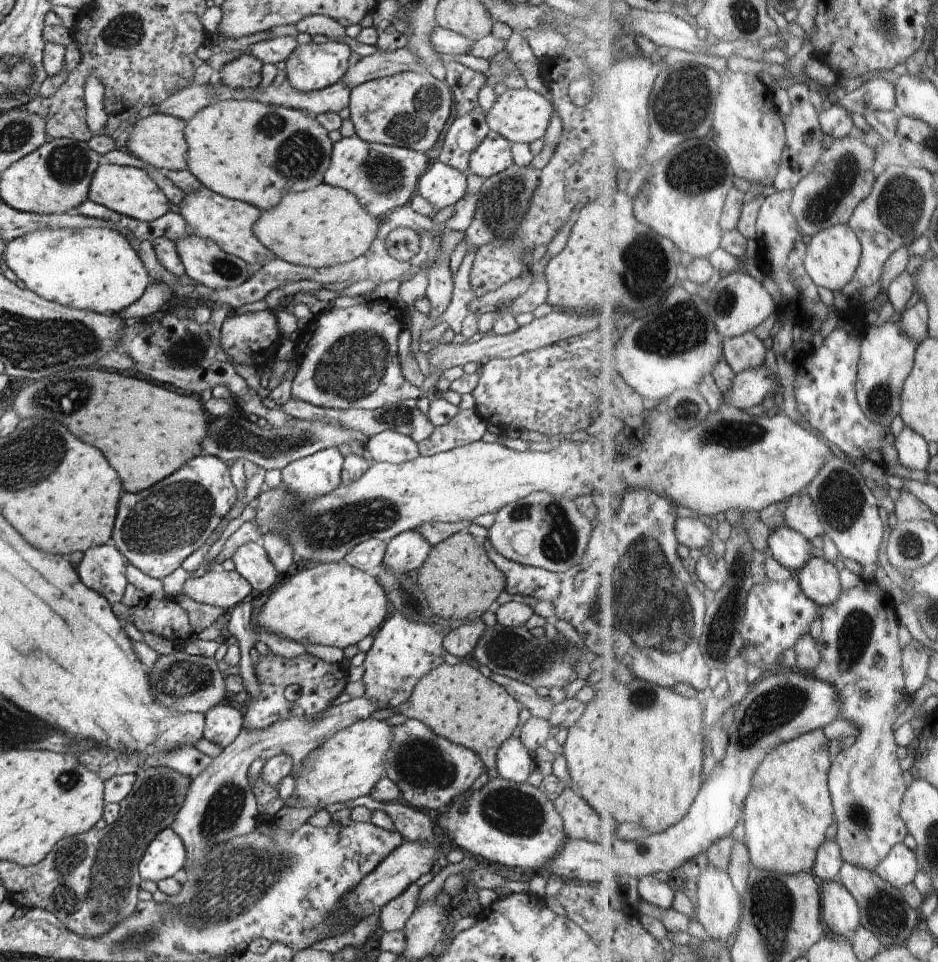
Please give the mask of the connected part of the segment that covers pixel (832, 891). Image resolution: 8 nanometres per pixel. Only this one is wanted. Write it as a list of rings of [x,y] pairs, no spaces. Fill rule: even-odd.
[[[826,880],[823,895],[824,919],[830,931],[854,941],[859,928],[863,926],[864,911],[858,898],[840,880]]]

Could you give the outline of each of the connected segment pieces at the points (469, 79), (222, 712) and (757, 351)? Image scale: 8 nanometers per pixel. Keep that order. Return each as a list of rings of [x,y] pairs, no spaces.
[[[449,62],[444,65],[446,70],[445,82],[451,88],[453,94],[454,110],[456,110],[456,116],[450,124],[446,136],[444,136],[444,142],[442,142],[442,151],[436,160],[453,166],[463,173],[466,172],[468,165],[470,164],[470,154],[478,148],[478,145],[486,135],[488,134],[489,126],[486,122],[485,112],[477,103],[478,91],[483,88],[486,83],[486,74],[475,70],[470,70],[465,65],[458,62]]]
[[[218,704],[205,714],[204,738],[225,749],[236,740],[244,726],[242,713],[234,706]]]
[[[756,332],[726,339],[725,358],[738,374],[752,368],[764,368],[768,358],[768,348]]]

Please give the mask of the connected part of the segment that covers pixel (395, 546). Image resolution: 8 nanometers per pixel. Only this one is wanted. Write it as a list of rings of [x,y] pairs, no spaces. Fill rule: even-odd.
[[[418,530],[404,531],[387,542],[381,566],[400,574],[415,573],[424,564],[430,550],[432,545]]]

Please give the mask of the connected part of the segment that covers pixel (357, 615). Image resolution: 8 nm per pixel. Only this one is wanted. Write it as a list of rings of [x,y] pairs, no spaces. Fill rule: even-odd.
[[[344,560],[300,566],[292,570],[289,577],[284,578],[282,585],[271,593],[258,616],[253,620],[252,626],[258,626],[266,632],[303,645],[322,644],[337,646],[344,650],[347,646],[358,644],[368,634],[374,635],[388,618],[388,598],[374,573],[350,566]]]

